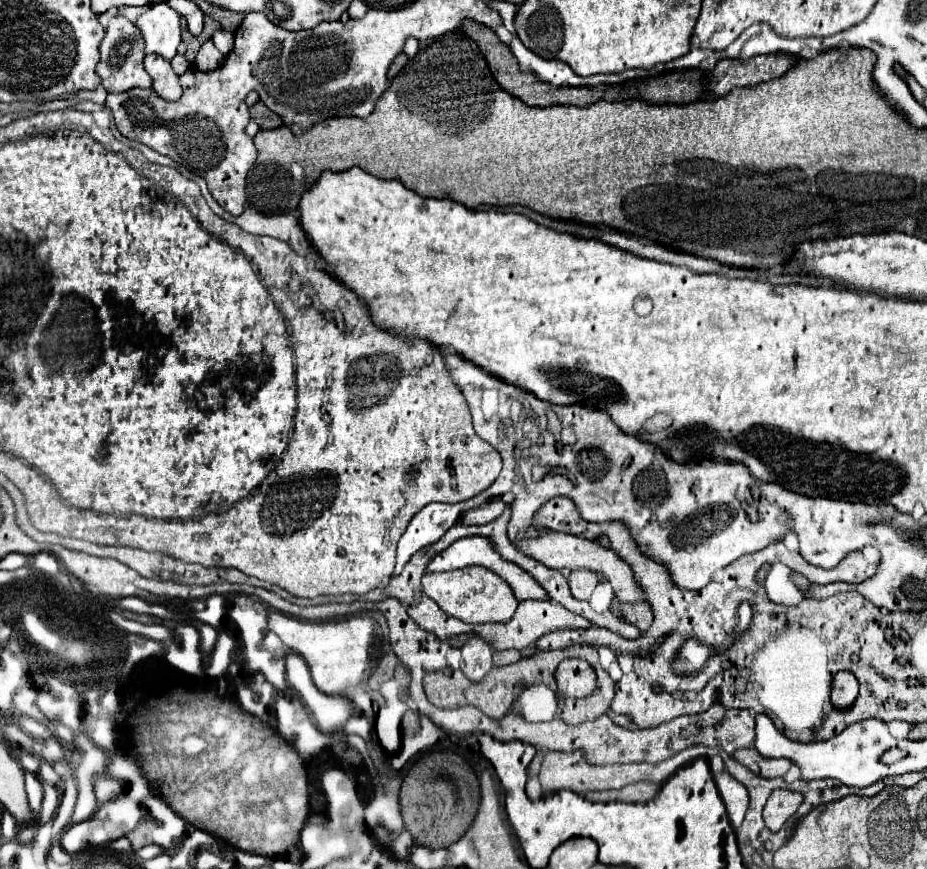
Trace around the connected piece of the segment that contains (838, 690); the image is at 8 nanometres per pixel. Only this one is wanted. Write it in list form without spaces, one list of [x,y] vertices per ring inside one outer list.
[[[840,671],[832,683],[832,705],[836,709],[848,709],[858,697],[858,679],[850,671]]]

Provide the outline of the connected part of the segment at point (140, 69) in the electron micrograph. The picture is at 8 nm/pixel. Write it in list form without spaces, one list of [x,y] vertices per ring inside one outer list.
[[[116,15],[114,19],[110,19],[106,35],[100,43],[100,55],[102,57],[100,57],[100,63],[96,65],[96,73],[98,73],[106,93],[122,93],[122,91],[130,91],[134,87],[140,87],[140,89],[152,87],[150,75],[146,73],[146,69],[142,65],[142,61],[144,61],[142,35],[126,17]]]

